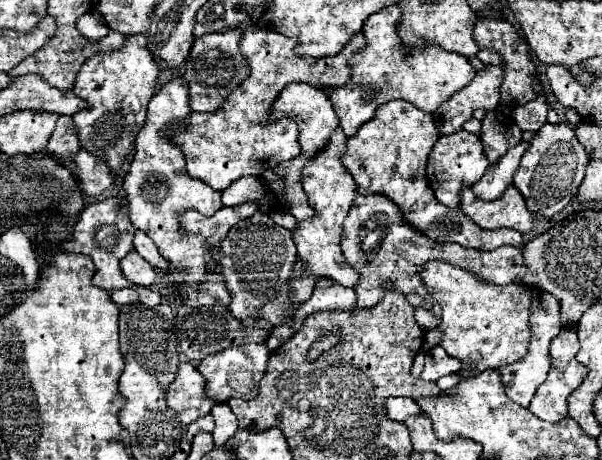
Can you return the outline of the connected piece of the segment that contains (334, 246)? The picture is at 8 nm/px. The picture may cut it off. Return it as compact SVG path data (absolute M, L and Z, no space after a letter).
M342 128L334 130L330 138L330 146L318 154L304 170L302 170L302 186L308 194L310 206L316 210L316 216L298 222L298 230L294 232L294 244L298 248L298 258L306 264L306 274L298 280L294 280L294 302L302 304L310 298L310 288L314 288L314 282L318 276L328 276L334 282L354 288L360 280L356 270L350 270L346 264L346 258L340 250L340 236L342 236L342 220L348 216L348 210L352 206L352 200L358 196L358 186L350 172L342 166L342 154L346 152L346 134Z

